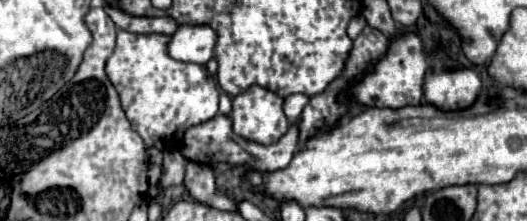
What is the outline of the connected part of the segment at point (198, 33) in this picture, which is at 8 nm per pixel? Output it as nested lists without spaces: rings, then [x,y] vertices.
[[[181,25],[171,35],[167,53],[183,63],[203,65],[213,58],[217,35],[207,25]]]

